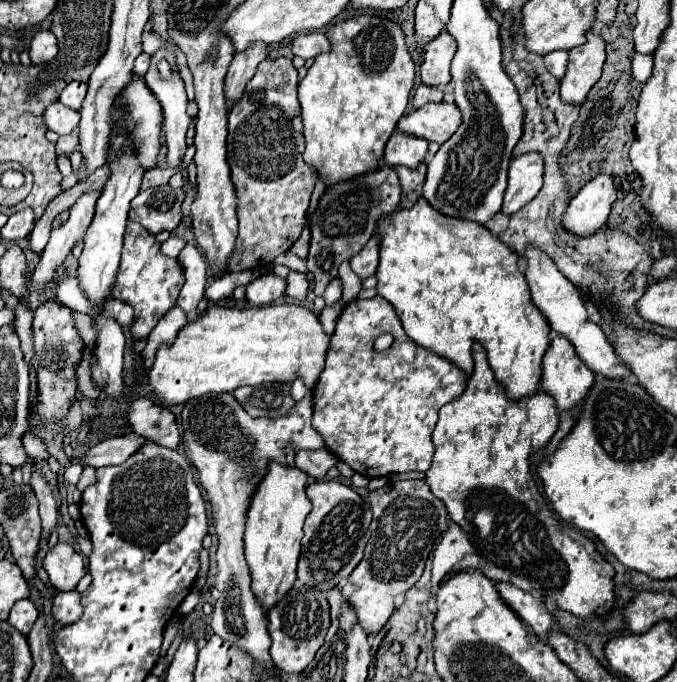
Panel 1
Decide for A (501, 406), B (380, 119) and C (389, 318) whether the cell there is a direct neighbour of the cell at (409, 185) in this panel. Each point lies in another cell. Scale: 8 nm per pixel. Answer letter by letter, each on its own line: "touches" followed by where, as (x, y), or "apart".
A: apart
B: apart
C: apart

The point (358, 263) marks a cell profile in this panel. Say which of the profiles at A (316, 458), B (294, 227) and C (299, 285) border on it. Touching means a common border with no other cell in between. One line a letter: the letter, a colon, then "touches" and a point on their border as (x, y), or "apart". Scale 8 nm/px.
A: apart
B: apart
C: apart

